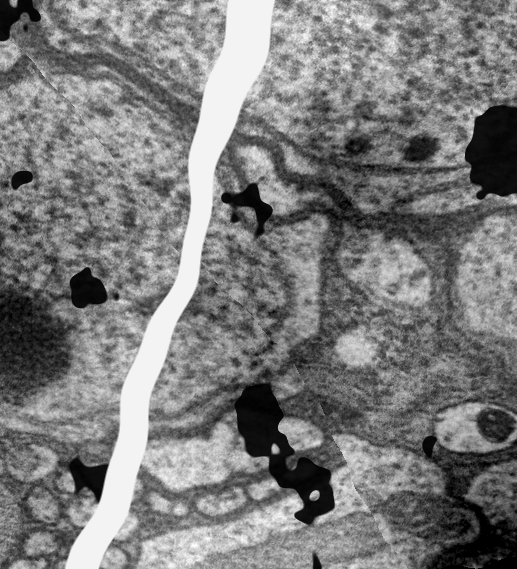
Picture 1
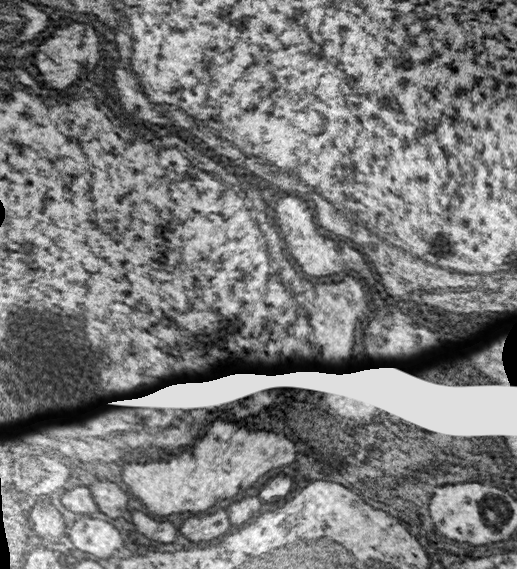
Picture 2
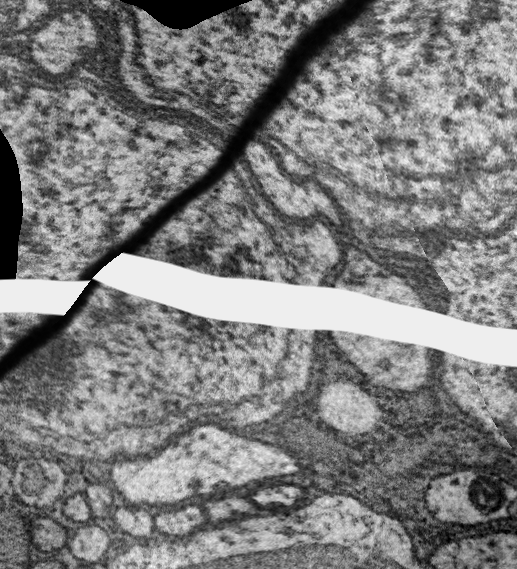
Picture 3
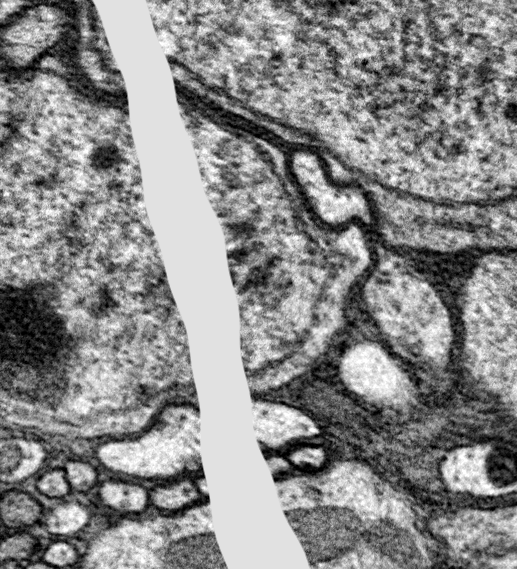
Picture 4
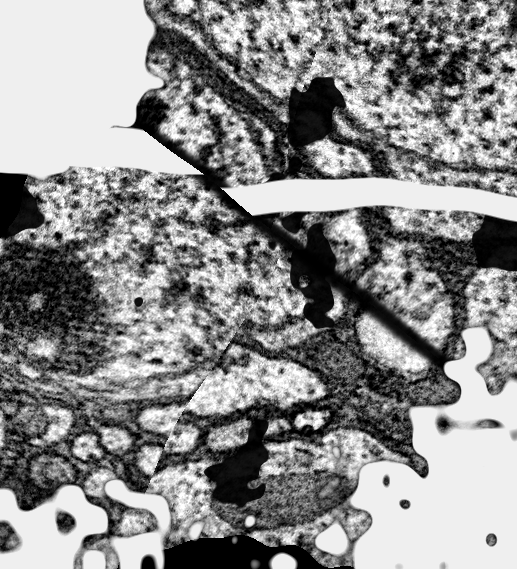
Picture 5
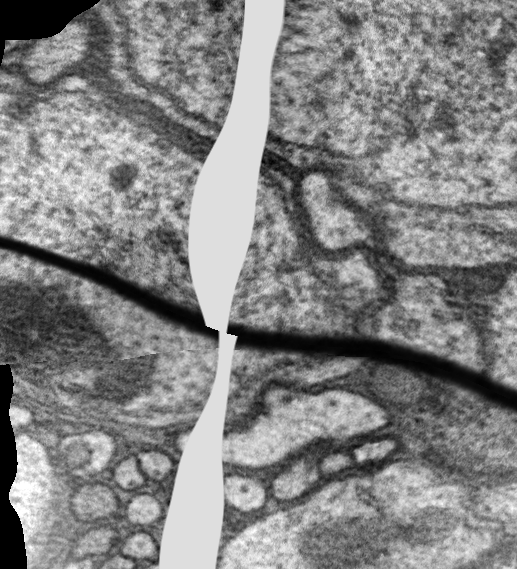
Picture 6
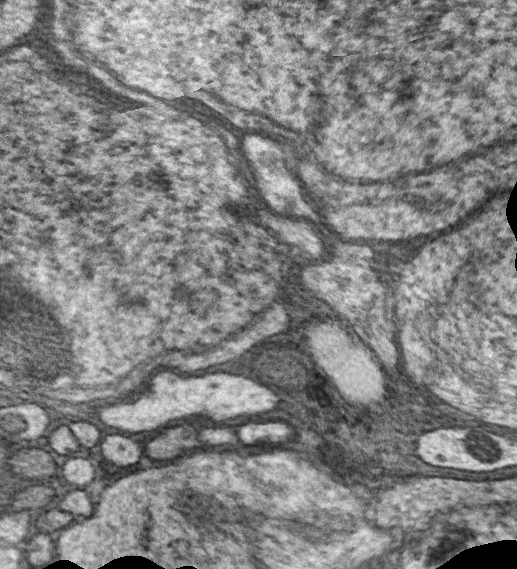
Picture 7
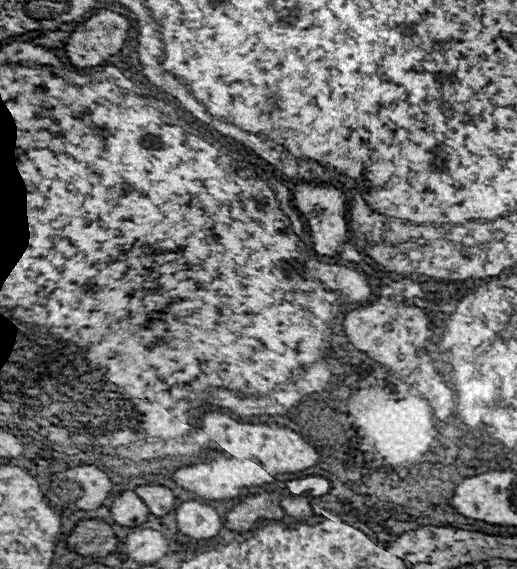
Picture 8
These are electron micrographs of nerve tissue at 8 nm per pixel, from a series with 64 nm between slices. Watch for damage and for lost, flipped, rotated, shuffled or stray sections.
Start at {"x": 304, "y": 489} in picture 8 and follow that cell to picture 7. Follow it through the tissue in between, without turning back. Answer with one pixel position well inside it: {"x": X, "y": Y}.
{"x": 253, "y": 434}

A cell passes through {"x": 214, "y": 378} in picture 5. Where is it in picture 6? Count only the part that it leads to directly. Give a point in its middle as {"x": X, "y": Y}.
{"x": 288, "y": 422}

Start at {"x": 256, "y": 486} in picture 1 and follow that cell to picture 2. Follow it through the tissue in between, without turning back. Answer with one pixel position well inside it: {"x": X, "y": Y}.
{"x": 239, "y": 513}

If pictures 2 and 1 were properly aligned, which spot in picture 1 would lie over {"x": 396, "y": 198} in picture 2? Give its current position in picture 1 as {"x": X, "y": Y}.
{"x": 373, "y": 121}

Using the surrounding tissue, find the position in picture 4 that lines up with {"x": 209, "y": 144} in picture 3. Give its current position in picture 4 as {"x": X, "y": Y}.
{"x": 209, "y": 122}

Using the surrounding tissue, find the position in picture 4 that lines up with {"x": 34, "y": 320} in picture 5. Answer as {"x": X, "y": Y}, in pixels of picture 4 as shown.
{"x": 12, "y": 354}

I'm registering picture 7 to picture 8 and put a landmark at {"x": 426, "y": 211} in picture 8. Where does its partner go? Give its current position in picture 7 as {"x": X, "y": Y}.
{"x": 385, "y": 164}

